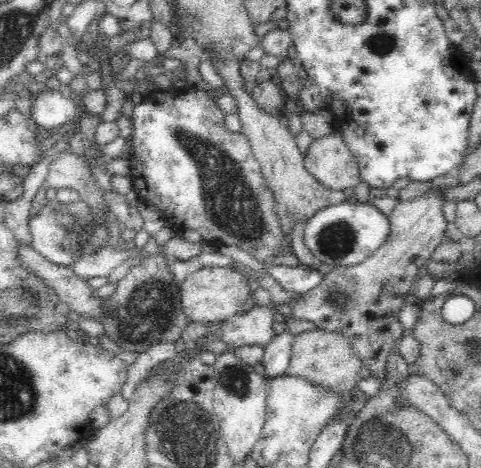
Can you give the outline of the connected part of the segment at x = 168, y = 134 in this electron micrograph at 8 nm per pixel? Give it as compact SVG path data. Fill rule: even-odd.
M170 88L165 91L153 90L146 95L146 98L134 106L134 110L131 115L131 120L134 126L134 132L132 135L132 154L129 159L130 176L136 183L136 191L143 203L152 204L155 206L156 211L162 215L162 220L167 225L172 225L180 230L190 228L190 230L196 230L200 236L208 242L218 243L219 245L227 247L237 247L250 253L256 259L264 262L273 261L278 259L281 255L286 253L292 253L291 242L285 238L282 233L282 227L280 227L280 217L276 213L276 203L272 196L272 191L267 185L267 180L261 171L261 166L258 164L256 157L253 155L250 148L248 139L242 132L232 132L226 127L224 123L225 113L214 104L213 100L210 100L206 95L206 92L202 89L188 88L173 89Z

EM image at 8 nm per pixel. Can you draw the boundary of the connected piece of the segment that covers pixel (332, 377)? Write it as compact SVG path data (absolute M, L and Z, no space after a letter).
M318 327L314 330L299 333L295 336L291 346L291 357L286 375L300 376L312 385L332 388L341 395L356 388L360 379L358 370L362 367L360 357L354 353L350 341L342 335L332 331L324 331Z

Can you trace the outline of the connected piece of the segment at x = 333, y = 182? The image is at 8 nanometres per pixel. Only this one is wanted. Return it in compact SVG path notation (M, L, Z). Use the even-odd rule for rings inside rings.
M340 132L314 137L303 163L307 171L324 187L343 191L358 186L360 169Z

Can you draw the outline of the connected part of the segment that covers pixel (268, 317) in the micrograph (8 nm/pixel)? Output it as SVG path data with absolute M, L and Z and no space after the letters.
M256 305L251 310L228 317L220 324L220 340L234 350L244 345L265 347L275 335L271 306Z

